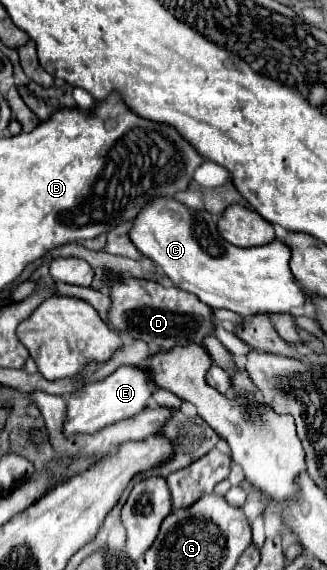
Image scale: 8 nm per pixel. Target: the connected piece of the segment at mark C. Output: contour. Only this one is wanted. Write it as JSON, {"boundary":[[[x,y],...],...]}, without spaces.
{"boundary":[[[175,198],[153,200],[133,218],[129,240],[155,262],[163,274],[181,290],[195,294],[209,308],[227,308],[243,318],[255,314],[289,312],[303,306],[307,296],[295,284],[289,270],[291,250],[273,240],[269,246],[239,248],[225,242],[207,210],[193,210]]]}

